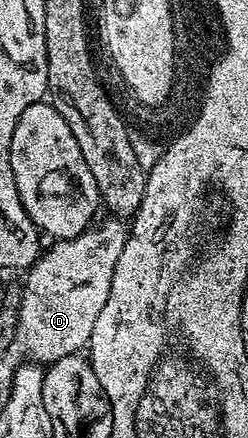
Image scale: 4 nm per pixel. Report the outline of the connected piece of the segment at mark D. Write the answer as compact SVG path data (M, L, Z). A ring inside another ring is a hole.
M108 219L104 224L96 223L71 240L55 240L52 248L48 252L46 249L26 273L23 297L17 300L17 348L23 352L31 348L32 361L48 366L65 355L82 353L90 345L93 325L109 299L113 270L117 270L117 258L125 246L129 231L126 219Z

